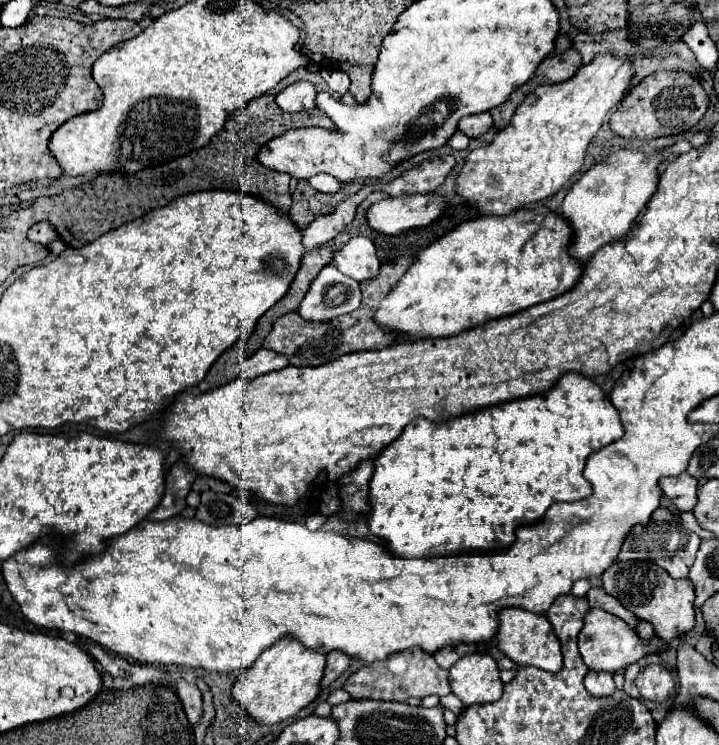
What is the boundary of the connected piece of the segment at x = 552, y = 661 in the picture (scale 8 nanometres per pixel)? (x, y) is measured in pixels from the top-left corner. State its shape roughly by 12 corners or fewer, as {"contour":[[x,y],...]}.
{"contour":[[503,609],[497,647],[517,665],[563,667],[545,615]]}

